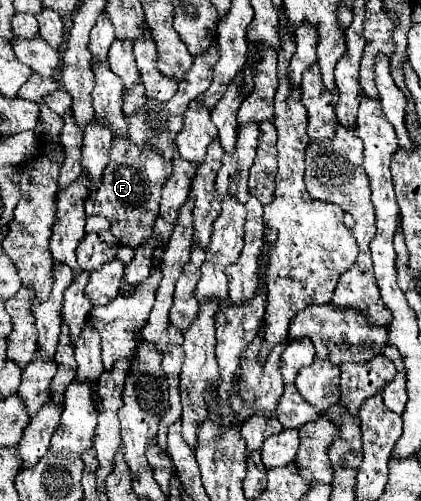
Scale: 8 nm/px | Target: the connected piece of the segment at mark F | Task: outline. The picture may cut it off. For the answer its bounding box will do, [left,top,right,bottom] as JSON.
[86,135,172,249]

